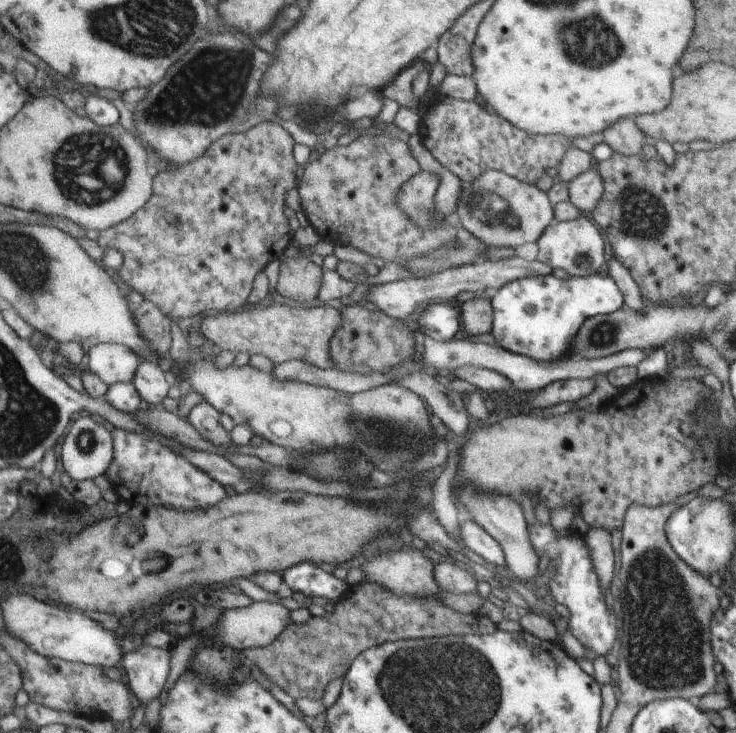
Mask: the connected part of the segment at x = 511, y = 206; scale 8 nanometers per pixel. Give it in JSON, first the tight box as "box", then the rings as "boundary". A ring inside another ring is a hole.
{"box":[454,170,557,249],"boundary":[[[489,170],[471,183],[463,183],[462,188],[454,217],[465,220],[465,228],[473,232],[473,237],[481,236],[481,240],[486,241],[485,244],[508,249],[511,246],[525,248],[525,244],[537,241],[547,228],[557,222],[555,214],[557,204],[553,204],[553,200],[549,200],[549,192],[545,192],[545,188],[537,188],[537,184],[517,181],[503,172]]]}

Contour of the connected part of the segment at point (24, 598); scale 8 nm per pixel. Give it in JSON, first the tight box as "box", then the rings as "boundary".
{"box":[1,594,125,667],"boundary":[[[17,594],[1,602],[3,620],[11,636],[24,641],[42,656],[53,656],[55,659],[85,663],[92,667],[120,666],[125,638],[123,632],[107,630],[101,622],[65,608],[55,608],[51,604],[39,602],[29,594]]]}

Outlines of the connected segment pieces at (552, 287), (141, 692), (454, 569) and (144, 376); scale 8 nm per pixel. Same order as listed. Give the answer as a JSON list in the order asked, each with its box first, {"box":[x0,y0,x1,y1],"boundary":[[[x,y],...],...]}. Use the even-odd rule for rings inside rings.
[{"box":[490,273,624,361],"boundary":[[[592,273],[585,277],[570,277],[567,280],[559,280],[552,275],[542,275],[524,277],[505,284],[490,298],[490,304],[492,309],[521,308],[525,312],[525,316],[531,320],[531,334],[513,334],[509,338],[509,340],[513,340],[513,344],[504,346],[505,342],[503,342],[503,349],[534,360],[553,361],[568,357],[569,344],[572,343],[573,338],[586,319],[616,312],[623,307],[624,298],[619,286],[609,276],[599,276],[599,274]]]},{"box":[121,645,169,708],"boundary":[[[139,645],[131,652],[127,652],[127,656],[124,656],[121,666],[125,666],[125,670],[128,676],[129,685],[134,693],[135,698],[139,702],[143,702],[143,708],[151,698],[155,698],[163,684],[167,680],[167,674],[169,674],[169,652],[167,650],[159,650],[159,648],[149,648],[149,646]]]},{"box":[433,559,476,594],"boundary":[[[449,559],[433,566],[435,584],[449,594],[467,594],[476,592],[476,580],[473,575],[459,567],[459,564]]]},{"box":[132,361,170,406],"boundary":[[[143,361],[132,383],[143,400],[154,406],[160,406],[170,387],[164,371],[154,361]]]}]

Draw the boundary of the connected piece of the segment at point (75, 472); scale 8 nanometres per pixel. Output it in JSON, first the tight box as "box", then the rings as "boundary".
{"box":[61,413,114,481],"boundary":[[[83,413],[69,427],[68,434],[62,444],[61,461],[66,473],[74,480],[85,481],[106,475],[114,460],[113,433],[104,420]]]}

